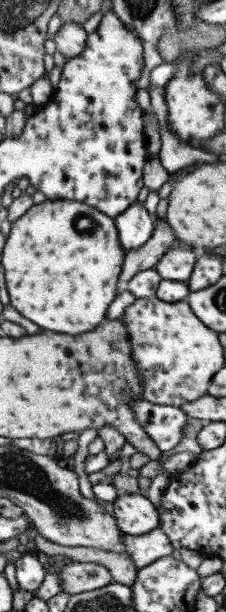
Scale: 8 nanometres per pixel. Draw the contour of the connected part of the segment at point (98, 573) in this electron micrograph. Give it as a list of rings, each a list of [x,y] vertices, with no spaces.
[[[70,561],[59,570],[64,591],[74,594],[94,591],[112,583],[113,573],[100,563],[82,563]]]

